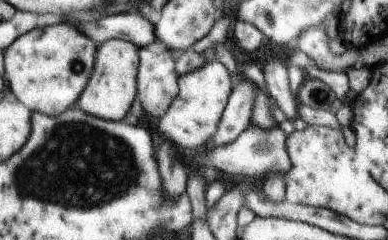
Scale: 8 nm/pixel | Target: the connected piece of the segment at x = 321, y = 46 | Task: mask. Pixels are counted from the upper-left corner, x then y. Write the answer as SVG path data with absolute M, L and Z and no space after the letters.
M311 26L299 34L294 48L298 48L307 54L315 62L315 65L327 72L347 72L359 59L357 48L349 47L344 54L333 53L328 45L329 38L326 33L326 26Z

